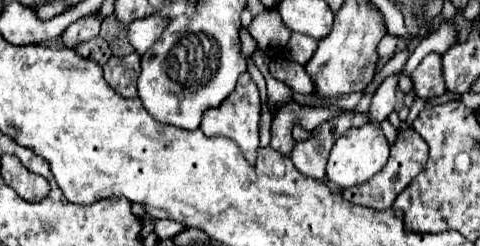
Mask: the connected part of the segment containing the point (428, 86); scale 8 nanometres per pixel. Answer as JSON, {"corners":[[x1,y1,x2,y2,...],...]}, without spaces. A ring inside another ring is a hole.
{"corners":[[428,54,410,74,410,80,414,82,414,90,418,96,442,96,446,92,446,86,442,76,440,54]]}

